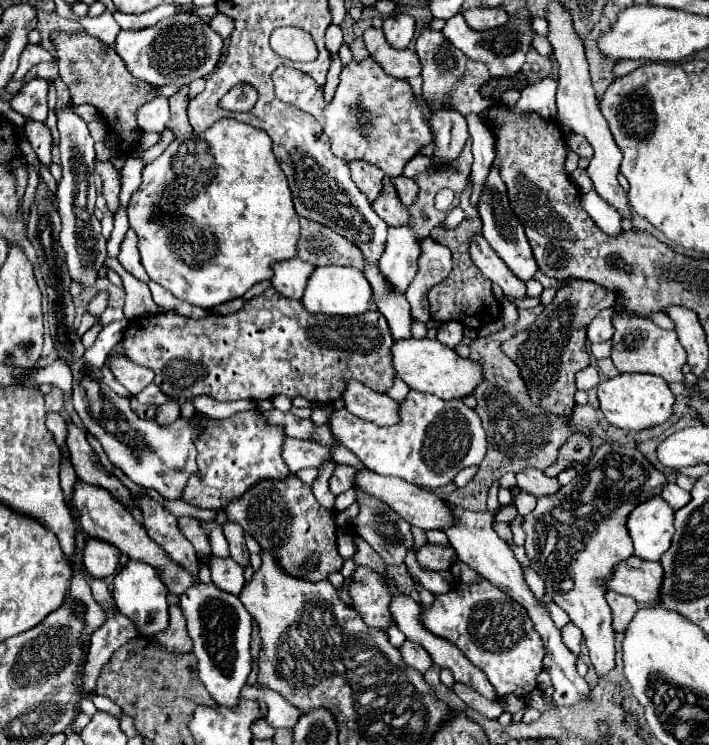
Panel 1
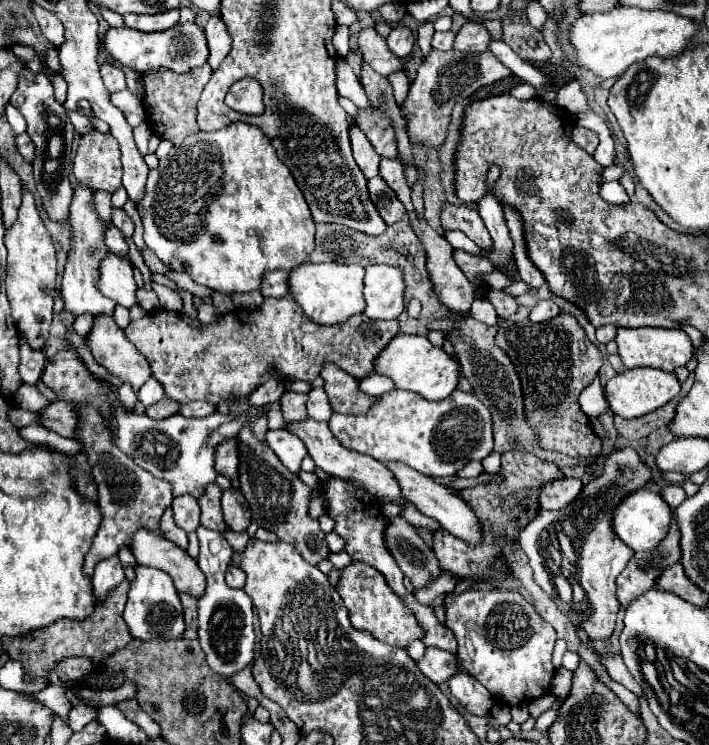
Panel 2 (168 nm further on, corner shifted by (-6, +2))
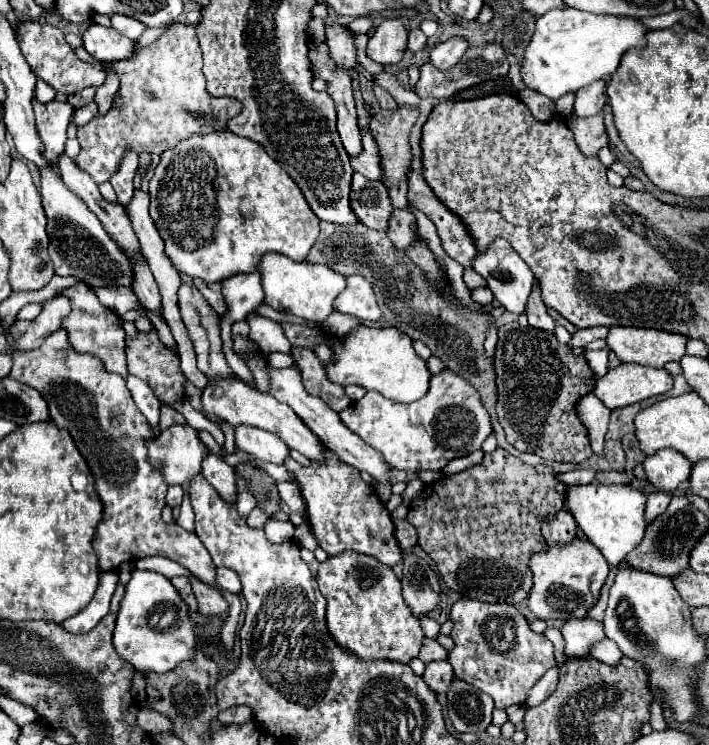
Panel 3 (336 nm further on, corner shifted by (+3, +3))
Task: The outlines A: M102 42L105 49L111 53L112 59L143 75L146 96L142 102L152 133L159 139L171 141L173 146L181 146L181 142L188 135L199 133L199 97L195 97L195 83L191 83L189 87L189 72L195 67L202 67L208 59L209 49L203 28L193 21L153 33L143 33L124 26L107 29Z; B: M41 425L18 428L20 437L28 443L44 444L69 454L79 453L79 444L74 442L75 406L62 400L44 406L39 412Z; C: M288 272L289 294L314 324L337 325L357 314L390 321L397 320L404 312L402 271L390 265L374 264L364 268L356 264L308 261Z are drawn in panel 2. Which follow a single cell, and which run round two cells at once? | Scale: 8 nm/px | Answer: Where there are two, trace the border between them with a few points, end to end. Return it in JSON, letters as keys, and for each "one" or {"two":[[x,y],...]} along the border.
{"A":{"two":[[189,71],[177,72],[160,66],[142,74]]},"B":{"two":[[40,425],[49,428],[63,437],[73,439]]},"C":{"two":[[365,268],[363,276],[364,285],[362,288],[364,299],[362,313]]}}

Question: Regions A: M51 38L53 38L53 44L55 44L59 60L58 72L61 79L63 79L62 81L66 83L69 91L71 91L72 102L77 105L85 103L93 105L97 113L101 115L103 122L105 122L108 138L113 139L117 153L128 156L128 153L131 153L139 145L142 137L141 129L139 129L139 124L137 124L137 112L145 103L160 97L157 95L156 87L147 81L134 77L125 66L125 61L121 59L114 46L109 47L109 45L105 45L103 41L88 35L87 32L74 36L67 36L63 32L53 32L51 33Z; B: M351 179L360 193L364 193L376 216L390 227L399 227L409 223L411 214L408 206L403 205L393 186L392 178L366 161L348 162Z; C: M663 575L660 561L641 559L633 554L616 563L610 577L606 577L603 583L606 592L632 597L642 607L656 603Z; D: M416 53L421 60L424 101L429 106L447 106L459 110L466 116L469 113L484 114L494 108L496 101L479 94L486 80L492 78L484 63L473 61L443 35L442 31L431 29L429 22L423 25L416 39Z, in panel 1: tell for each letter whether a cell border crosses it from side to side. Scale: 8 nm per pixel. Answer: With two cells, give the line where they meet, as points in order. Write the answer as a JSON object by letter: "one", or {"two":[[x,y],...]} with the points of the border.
{"A":"one","B":{"two":[[384,175],[381,182],[381,192],[371,203]]},"C":"one","D":"one"}

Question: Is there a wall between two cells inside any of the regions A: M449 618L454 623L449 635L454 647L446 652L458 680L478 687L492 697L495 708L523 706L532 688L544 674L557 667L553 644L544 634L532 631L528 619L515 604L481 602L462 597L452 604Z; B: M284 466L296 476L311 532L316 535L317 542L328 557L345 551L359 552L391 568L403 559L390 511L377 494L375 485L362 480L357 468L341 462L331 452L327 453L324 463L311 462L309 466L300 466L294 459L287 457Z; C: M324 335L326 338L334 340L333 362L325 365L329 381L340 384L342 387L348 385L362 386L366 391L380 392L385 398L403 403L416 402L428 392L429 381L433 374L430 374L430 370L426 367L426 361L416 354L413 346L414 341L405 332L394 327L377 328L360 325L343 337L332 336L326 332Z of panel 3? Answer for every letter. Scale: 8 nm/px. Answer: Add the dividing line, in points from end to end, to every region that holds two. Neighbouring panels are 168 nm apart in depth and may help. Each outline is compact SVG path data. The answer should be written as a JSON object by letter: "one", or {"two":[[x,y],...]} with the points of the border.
{"A":"one","B":"one","C":"one"}

